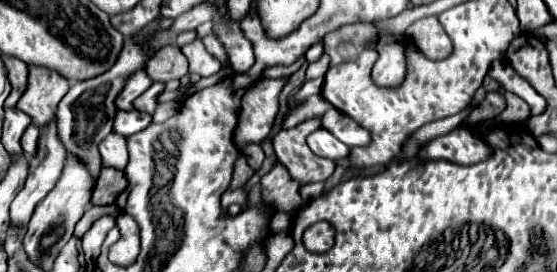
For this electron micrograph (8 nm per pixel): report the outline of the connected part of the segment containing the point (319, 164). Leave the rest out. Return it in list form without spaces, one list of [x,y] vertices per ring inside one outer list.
[[[304,121],[302,125],[282,129],[272,137],[276,159],[290,171],[290,175],[294,175],[298,183],[326,181],[336,169],[336,161],[316,157],[306,145],[306,135],[318,127],[320,121]]]

